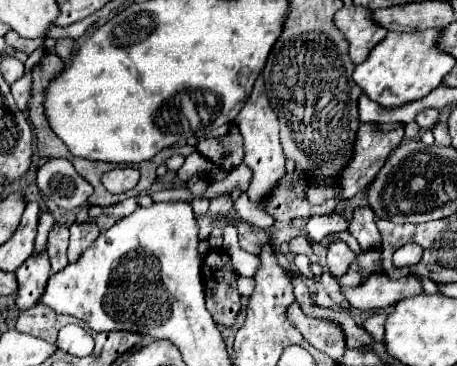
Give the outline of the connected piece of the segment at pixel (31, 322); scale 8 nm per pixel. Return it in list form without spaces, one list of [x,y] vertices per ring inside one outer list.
[[[36,305],[36,307],[20,313],[16,329],[24,331],[28,335],[46,339],[50,343],[56,343],[56,333],[68,323],[80,323],[84,327],[82,321],[76,321],[70,315],[56,315],[52,309],[48,309],[44,305]]]

